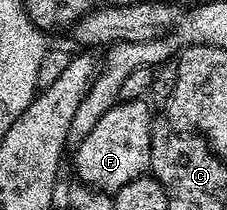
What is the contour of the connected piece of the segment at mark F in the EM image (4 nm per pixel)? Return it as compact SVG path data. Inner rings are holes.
M145 98L117 102L92 128L92 133L80 141L73 152L74 171L81 182L97 191L119 191L128 181L136 181L150 169L151 104ZM150 106L150 107L149 107Z

